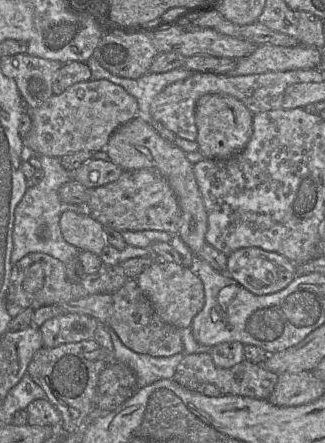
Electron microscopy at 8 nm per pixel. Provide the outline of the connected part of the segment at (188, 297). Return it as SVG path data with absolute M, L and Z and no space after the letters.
M156 260L136 279L144 295L152 303L159 317L166 323L185 329L205 304L204 286L198 275L190 268L171 262Z

